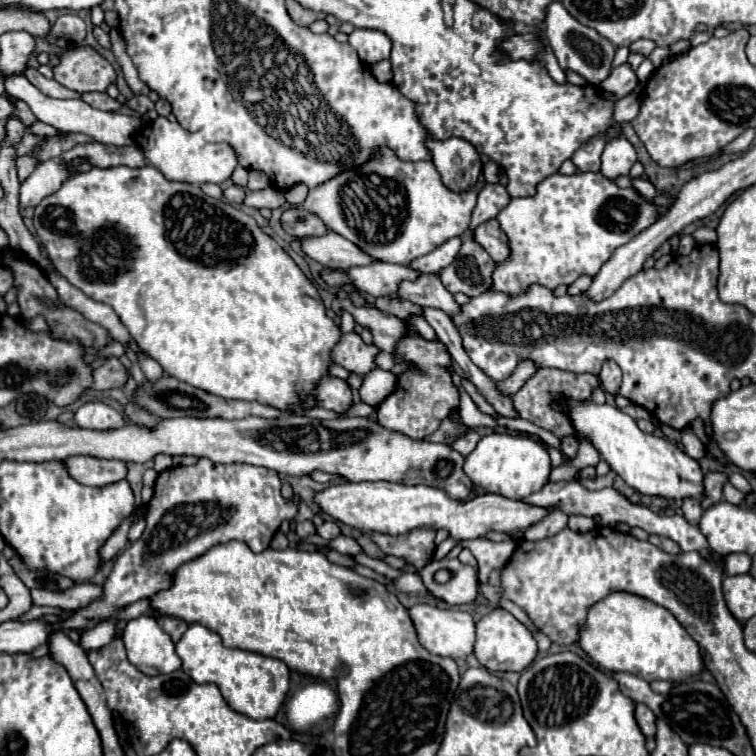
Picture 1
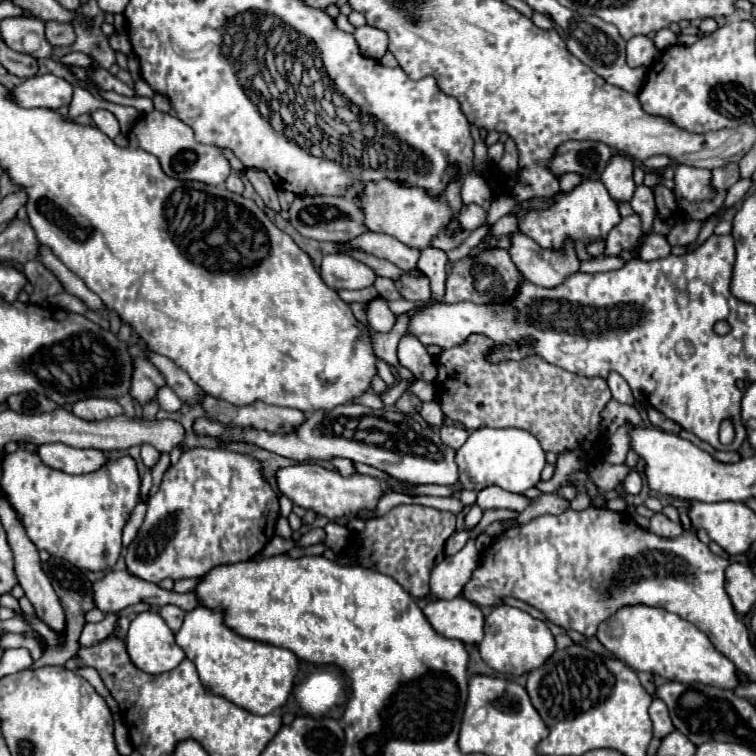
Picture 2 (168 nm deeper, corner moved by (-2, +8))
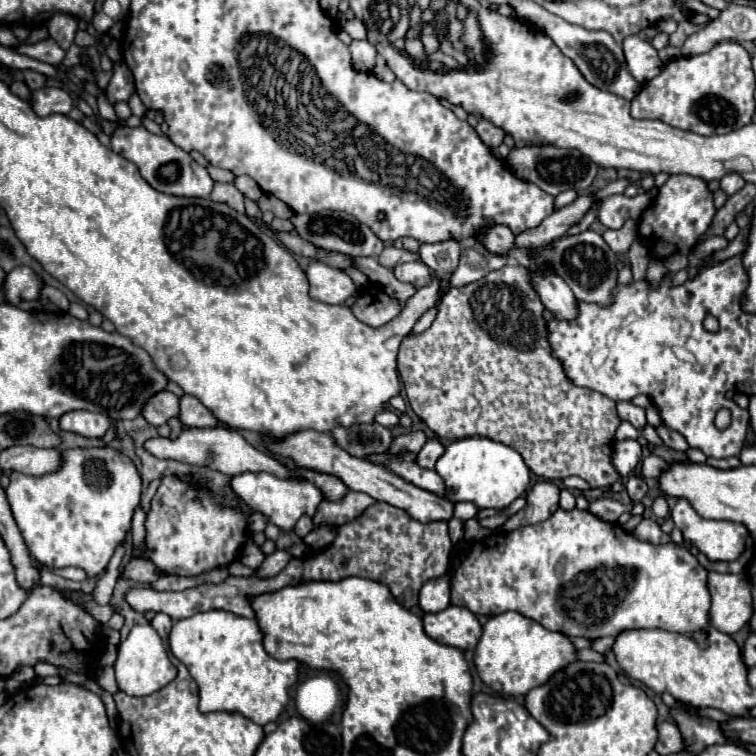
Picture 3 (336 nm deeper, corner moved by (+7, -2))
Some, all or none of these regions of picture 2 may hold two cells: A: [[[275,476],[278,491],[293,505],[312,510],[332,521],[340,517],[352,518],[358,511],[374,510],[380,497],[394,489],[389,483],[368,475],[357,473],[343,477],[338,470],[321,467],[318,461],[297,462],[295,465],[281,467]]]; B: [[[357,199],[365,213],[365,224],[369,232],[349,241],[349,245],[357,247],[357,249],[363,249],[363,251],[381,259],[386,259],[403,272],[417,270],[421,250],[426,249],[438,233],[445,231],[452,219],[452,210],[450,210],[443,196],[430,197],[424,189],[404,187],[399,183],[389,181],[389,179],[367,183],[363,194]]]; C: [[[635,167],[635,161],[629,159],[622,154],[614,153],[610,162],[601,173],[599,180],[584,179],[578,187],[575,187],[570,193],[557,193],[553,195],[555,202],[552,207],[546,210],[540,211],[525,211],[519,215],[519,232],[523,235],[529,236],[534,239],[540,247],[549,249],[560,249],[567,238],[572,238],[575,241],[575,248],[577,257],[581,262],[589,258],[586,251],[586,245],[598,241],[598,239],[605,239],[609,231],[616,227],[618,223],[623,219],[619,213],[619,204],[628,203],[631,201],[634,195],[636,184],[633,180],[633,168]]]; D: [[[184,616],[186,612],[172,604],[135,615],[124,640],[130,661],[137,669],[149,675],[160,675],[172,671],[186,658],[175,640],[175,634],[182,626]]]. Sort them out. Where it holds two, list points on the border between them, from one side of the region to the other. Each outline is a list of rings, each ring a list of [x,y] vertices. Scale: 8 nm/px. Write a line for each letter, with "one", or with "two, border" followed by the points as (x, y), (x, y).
A: one
B: two, border (369, 232), (375, 231), (389, 234), (401, 242), (420, 250)
C: two, border (599, 180), (607, 193), (619, 203)
D: two, border (156, 609), (156, 612), (174, 634)

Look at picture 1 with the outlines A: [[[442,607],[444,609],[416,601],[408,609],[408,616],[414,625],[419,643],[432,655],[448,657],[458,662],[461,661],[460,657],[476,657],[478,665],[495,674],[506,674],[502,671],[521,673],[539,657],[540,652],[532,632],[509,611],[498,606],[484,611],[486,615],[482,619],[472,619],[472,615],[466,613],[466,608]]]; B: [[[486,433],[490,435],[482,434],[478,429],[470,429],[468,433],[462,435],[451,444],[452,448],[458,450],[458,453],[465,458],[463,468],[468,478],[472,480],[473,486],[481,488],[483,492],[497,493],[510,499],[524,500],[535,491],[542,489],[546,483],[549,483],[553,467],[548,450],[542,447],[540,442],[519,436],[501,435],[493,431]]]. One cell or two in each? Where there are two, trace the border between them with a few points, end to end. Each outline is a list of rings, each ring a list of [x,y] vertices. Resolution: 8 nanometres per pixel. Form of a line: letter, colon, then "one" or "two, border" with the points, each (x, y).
A: two, border (476, 619), (474, 622), (475, 641), (472, 656)
B: two, border (482, 434), (473, 449), (464, 457)

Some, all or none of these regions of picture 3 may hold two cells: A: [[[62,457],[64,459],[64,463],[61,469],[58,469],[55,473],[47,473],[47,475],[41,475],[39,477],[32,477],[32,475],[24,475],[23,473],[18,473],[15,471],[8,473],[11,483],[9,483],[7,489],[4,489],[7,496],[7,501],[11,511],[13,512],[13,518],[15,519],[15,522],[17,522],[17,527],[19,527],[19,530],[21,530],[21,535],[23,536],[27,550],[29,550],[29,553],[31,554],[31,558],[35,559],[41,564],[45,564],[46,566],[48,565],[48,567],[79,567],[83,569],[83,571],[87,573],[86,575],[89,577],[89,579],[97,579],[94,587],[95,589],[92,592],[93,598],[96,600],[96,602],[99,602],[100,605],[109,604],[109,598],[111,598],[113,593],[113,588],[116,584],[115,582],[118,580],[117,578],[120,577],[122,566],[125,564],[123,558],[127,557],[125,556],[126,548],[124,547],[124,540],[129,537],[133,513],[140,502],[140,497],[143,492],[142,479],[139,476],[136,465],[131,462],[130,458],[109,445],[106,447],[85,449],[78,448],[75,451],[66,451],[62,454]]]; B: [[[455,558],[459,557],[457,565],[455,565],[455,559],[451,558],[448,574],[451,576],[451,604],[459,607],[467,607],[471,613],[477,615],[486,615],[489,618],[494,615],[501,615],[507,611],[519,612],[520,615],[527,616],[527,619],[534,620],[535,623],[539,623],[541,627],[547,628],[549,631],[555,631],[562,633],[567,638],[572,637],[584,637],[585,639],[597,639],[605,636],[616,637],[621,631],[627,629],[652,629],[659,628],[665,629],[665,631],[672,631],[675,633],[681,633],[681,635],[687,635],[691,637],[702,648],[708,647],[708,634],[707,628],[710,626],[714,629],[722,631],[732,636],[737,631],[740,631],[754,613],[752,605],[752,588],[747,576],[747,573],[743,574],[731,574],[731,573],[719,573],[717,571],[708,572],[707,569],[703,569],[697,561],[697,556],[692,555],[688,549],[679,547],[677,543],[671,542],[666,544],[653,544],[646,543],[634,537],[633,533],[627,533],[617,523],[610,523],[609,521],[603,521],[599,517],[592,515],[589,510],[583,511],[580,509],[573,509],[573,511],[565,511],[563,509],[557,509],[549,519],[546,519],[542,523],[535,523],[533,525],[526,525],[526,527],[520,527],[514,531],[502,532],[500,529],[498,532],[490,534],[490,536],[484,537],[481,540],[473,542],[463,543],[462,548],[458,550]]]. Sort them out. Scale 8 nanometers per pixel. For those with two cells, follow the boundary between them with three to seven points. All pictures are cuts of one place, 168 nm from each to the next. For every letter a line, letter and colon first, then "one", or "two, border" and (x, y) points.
A: two, border (123, 542), (114, 549), (103, 572), (96, 578)
B: two, border (708, 572), (706, 584), (710, 594), (710, 608), (707, 613), (711, 625)

